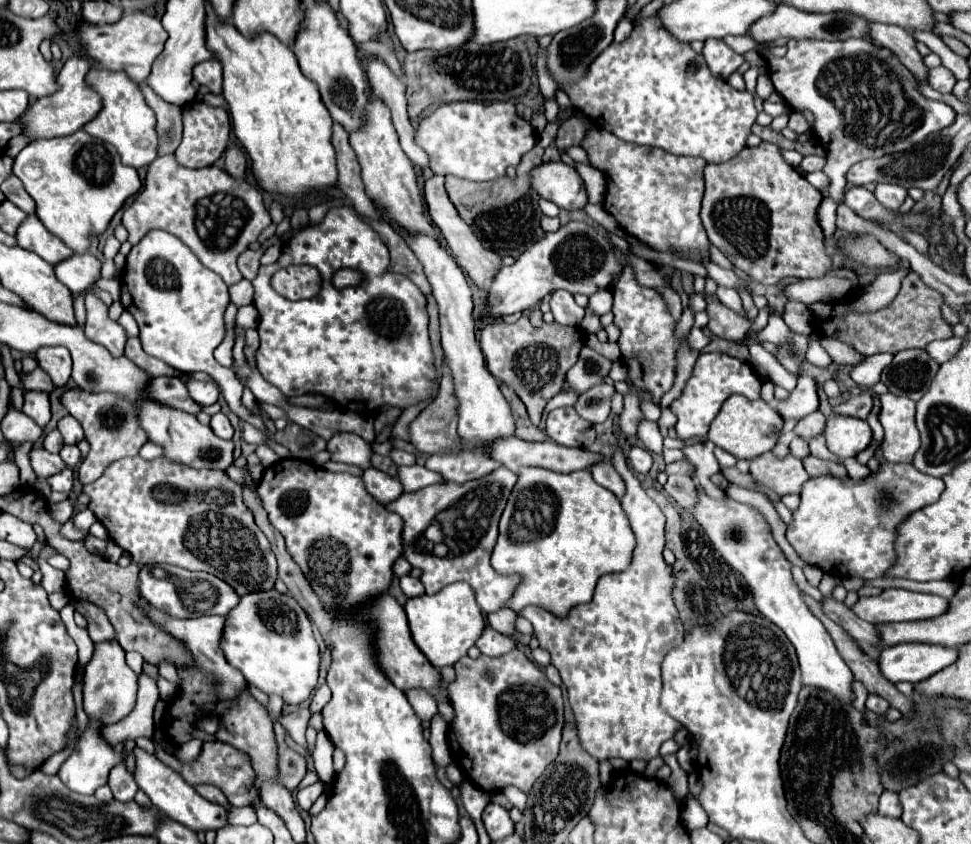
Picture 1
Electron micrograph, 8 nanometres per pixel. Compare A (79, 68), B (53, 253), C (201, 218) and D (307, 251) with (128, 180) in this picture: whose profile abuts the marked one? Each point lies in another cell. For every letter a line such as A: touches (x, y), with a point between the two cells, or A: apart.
A: touches (54, 136)
B: touches (55, 234)
C: touches (136, 193)
D: apart

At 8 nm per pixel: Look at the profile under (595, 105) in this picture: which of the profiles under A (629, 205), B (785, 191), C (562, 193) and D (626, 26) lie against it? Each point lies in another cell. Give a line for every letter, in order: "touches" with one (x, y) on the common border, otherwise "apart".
A: touches (650, 146)
B: touches (729, 159)
C: apart
D: touches (627, 37)

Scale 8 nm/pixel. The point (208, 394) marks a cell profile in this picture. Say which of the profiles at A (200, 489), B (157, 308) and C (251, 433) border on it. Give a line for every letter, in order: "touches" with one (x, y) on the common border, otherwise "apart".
A: apart
B: touches (218, 386)
C: apart

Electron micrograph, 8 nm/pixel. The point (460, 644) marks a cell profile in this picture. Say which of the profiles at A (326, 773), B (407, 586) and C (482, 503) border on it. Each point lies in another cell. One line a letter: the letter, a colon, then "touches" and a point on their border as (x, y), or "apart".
A: apart
B: touches (417, 595)
C: touches (470, 589)

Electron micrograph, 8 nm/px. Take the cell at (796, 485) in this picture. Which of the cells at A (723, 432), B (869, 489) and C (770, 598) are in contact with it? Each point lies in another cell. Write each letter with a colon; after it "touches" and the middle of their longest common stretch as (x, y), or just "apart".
A: touches (760, 454)
B: touches (803, 485)
C: apart

